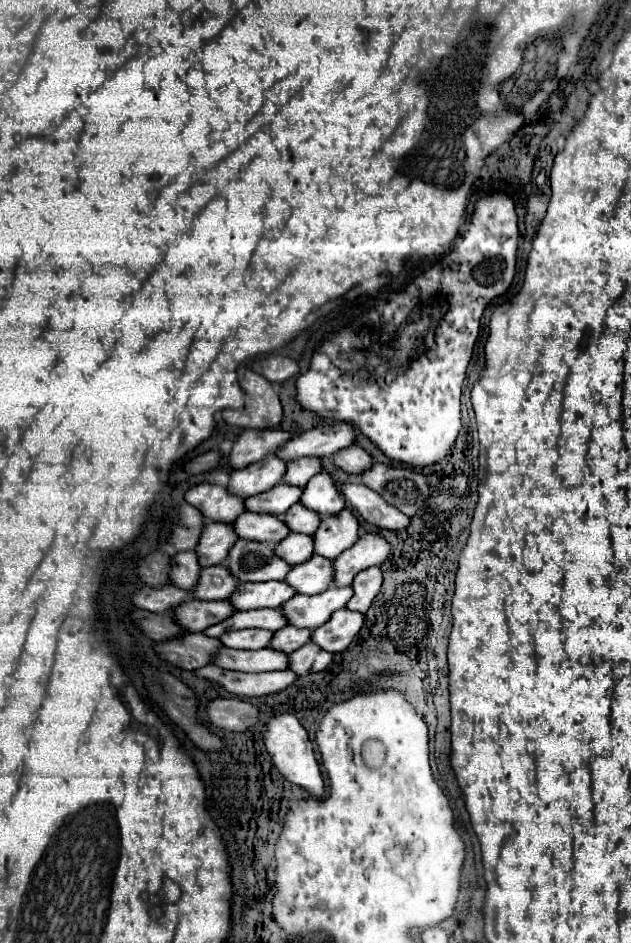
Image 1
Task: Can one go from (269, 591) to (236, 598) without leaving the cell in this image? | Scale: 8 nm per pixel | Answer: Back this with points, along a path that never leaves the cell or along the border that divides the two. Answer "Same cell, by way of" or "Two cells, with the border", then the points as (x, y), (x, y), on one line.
Same cell, by way of (252, 598)

